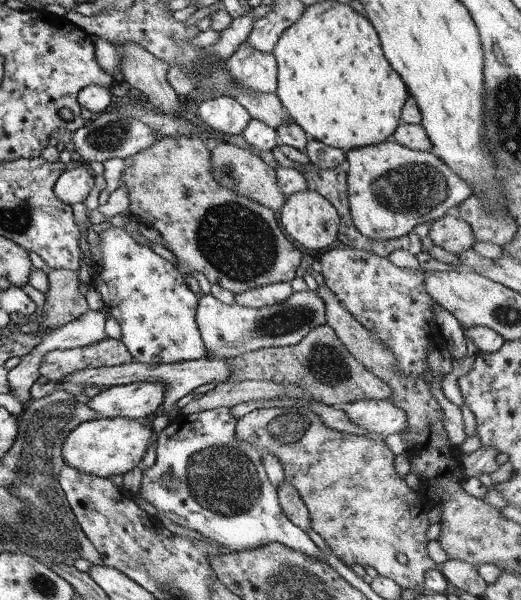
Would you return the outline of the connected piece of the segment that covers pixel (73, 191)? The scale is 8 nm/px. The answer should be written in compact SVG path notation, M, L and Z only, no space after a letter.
M86 164L68 168L53 184L53 194L59 202L70 206L74 203L83 203L94 185L94 174Z

